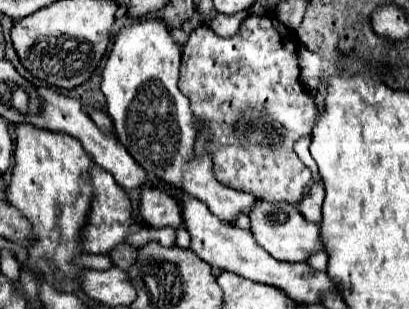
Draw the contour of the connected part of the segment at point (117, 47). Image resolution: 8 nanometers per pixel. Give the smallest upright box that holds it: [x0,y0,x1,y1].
[100,20,256,222]

